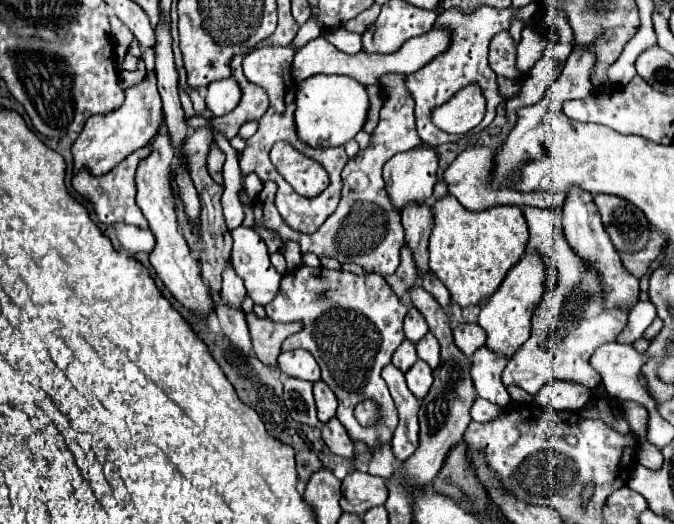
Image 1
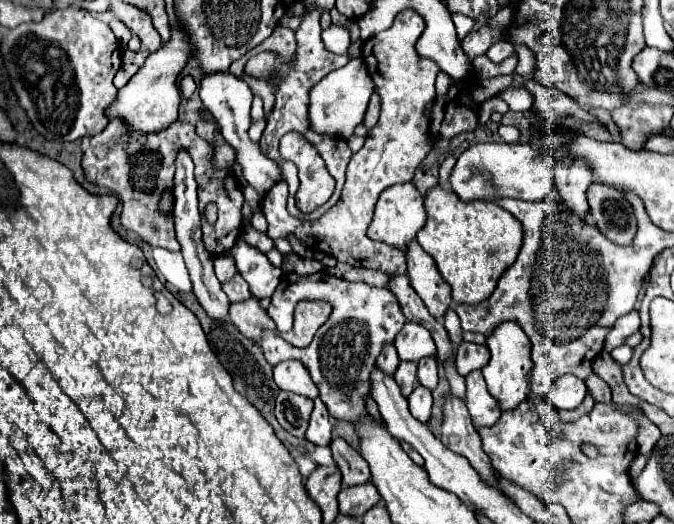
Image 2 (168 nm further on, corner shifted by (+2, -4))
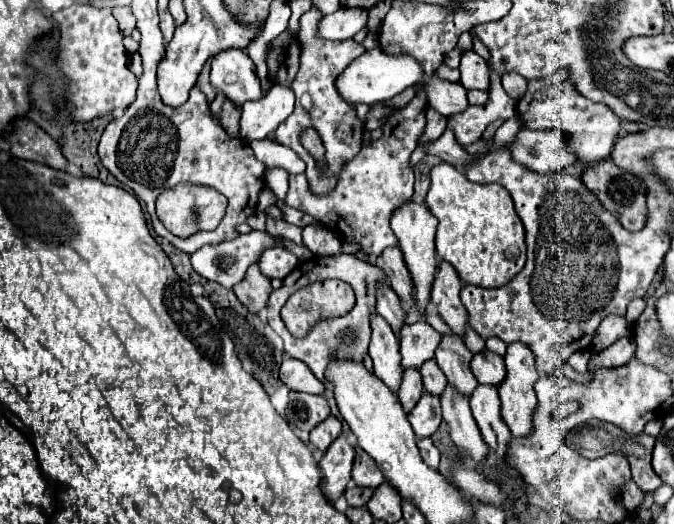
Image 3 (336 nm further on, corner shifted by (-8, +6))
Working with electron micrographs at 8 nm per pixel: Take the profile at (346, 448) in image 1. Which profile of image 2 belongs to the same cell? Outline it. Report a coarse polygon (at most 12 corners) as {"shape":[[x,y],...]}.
{"shape":[[342,438],[330,444],[344,486],[366,484],[368,464]]}

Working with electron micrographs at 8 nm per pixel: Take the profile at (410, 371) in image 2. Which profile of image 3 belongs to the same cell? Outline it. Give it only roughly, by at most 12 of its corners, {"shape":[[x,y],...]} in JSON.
{"shape":[[408,368],[398,390],[400,404],[410,412],[424,390],[418,368]]}

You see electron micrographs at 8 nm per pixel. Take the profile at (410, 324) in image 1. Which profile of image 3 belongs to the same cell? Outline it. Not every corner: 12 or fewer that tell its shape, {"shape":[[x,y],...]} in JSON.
{"shape":[[428,322],[400,332],[404,368],[420,368],[442,342]]}

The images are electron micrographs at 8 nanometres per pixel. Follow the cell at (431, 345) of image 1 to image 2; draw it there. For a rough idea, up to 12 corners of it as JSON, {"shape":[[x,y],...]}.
{"shape":[[436,358],[418,362],[418,384],[434,390],[438,384]]}

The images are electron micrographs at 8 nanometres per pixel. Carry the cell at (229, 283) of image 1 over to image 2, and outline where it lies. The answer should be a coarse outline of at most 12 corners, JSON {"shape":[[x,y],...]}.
{"shape":[[232,254],[214,258],[214,270],[220,282],[236,274]]}

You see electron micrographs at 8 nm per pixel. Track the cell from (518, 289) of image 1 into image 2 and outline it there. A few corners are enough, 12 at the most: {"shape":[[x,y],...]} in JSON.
{"shape":[[516,322],[488,336],[482,368],[502,412],[530,394],[530,340]]}

